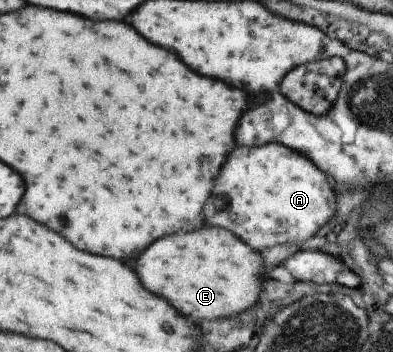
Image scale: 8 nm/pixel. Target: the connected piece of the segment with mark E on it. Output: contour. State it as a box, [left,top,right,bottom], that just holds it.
[136,227,264,319]

